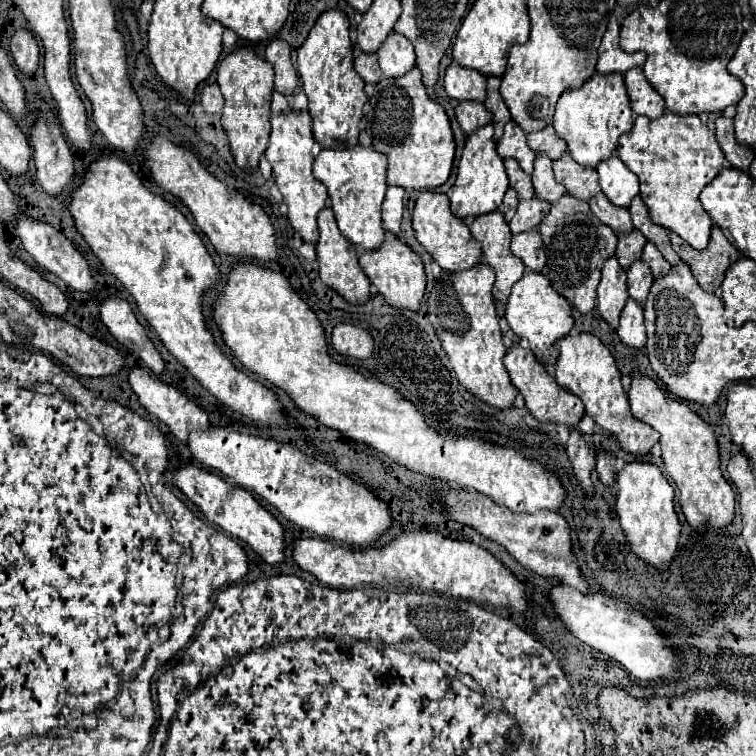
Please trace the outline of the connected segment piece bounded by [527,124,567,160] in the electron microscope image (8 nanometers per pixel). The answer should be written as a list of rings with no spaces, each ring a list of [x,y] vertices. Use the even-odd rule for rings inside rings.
[[[547,124],[547,128],[543,128],[539,132],[529,132],[527,134],[527,144],[529,144],[531,150],[535,150],[537,154],[543,152],[551,160],[557,160],[567,150],[563,140],[559,140],[559,136],[555,136],[553,124]]]

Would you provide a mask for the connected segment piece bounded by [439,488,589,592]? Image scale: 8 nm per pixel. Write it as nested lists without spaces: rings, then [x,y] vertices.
[[[443,488],[439,496],[443,498],[445,510],[453,520],[467,524],[483,536],[499,542],[519,564],[523,564],[531,572],[543,578],[553,578],[559,584],[567,584],[579,592],[589,592],[589,582],[583,578],[579,562],[573,554],[571,528],[561,514],[547,510],[535,514],[515,514],[509,508],[495,504],[491,498],[479,492],[467,492],[463,488]]]

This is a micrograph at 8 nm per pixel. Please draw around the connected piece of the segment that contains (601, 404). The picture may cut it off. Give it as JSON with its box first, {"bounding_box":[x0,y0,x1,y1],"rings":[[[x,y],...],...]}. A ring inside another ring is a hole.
{"bounding_box":[555,332,659,454],"rings":[[[581,332],[577,336],[563,336],[555,342],[555,350],[559,352],[557,364],[555,364],[555,380],[559,386],[567,386],[567,390],[575,392],[583,404],[587,414],[593,416],[593,420],[605,428],[609,434],[613,434],[621,448],[625,448],[631,454],[647,454],[651,446],[659,440],[659,432],[655,432],[647,422],[637,420],[629,410],[627,394],[623,392],[619,370],[615,366],[615,360],[609,352],[609,348],[593,334]]]}

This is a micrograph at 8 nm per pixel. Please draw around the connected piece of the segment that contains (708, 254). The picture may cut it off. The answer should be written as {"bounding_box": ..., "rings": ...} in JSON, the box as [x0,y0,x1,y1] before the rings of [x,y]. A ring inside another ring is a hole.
{"bounding_box":[671,226,739,292],"rings":[[[713,226],[711,240],[705,250],[695,250],[681,236],[671,234],[671,246],[683,262],[691,266],[691,272],[699,286],[707,292],[715,292],[725,276],[725,270],[739,258],[737,248],[723,236],[719,226]]]}

